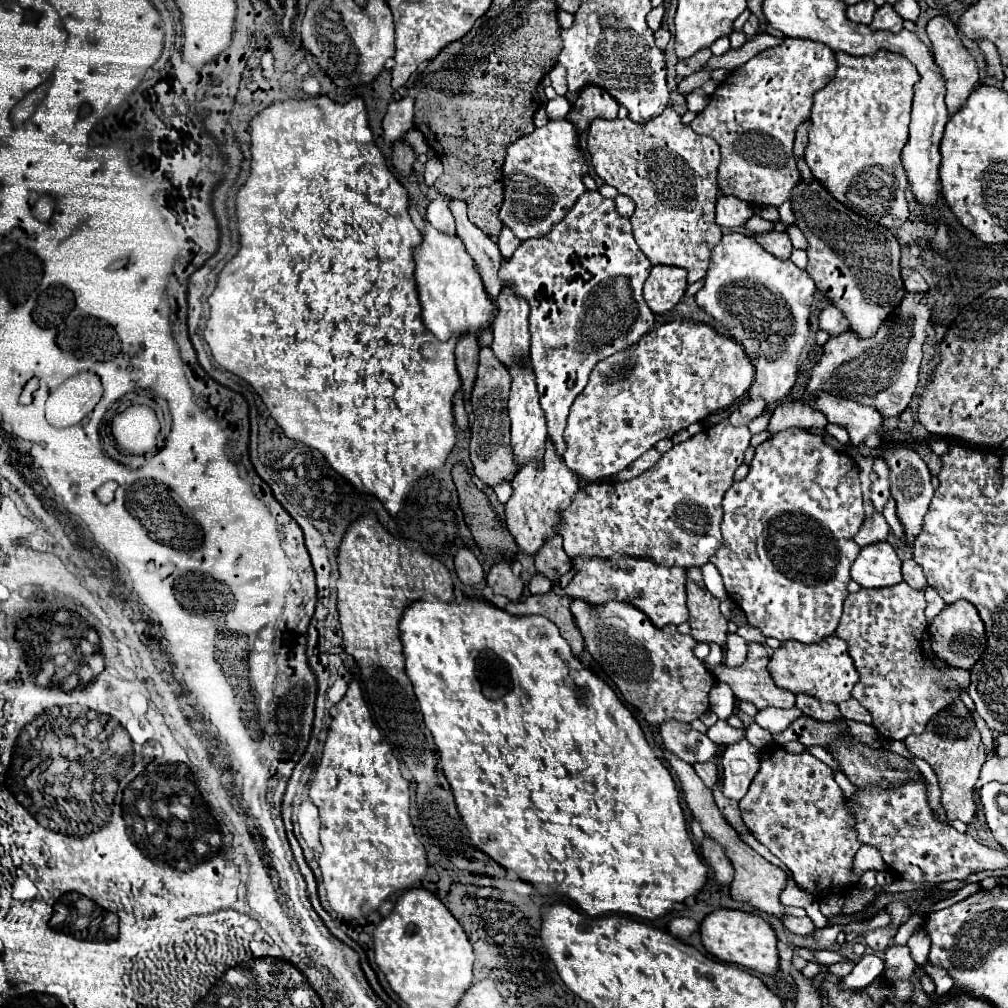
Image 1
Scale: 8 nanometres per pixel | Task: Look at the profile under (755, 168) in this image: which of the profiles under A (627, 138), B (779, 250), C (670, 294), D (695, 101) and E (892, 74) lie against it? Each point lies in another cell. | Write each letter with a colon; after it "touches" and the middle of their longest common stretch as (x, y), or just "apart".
A: touches (719, 153)
B: apart
C: apart
D: touches (704, 106)
E: touches (824, 86)

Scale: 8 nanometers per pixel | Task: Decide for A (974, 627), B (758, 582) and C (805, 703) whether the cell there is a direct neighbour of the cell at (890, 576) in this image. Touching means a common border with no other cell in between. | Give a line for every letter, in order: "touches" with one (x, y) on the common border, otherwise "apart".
A: apart
B: touches (853, 563)
C: apart

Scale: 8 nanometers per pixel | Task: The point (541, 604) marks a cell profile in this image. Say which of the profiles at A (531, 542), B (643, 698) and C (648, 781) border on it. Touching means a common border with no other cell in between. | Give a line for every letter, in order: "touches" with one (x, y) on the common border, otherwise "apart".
A: apart
B: touches (577, 626)
C: touches (532, 614)

